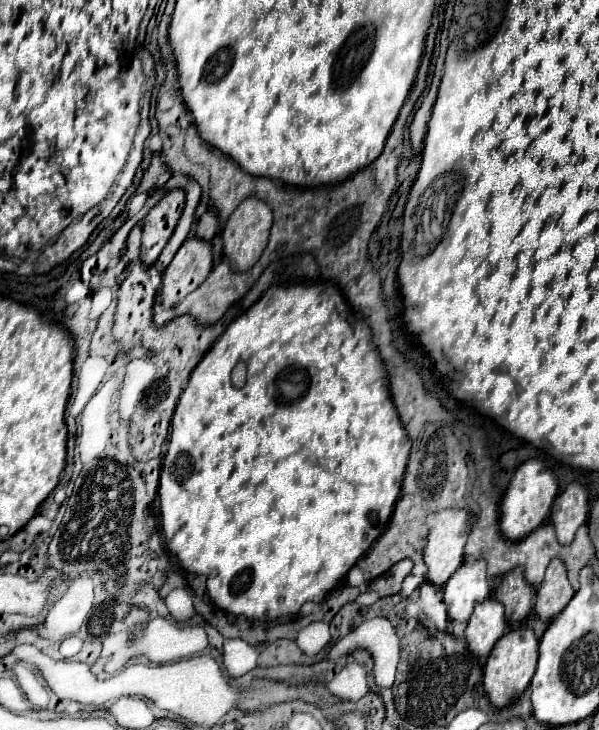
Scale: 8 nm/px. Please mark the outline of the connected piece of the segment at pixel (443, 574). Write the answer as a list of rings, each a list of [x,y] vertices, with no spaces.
[[[444,509],[440,513],[432,513],[426,519],[426,525],[430,527],[428,545],[424,549],[424,563],[428,567],[428,581],[436,587],[442,587],[456,569],[464,563],[464,545],[472,529],[472,519],[466,509]]]

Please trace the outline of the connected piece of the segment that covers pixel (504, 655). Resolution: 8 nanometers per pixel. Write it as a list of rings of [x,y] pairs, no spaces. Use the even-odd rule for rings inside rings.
[[[518,627],[512,629],[508,635],[504,635],[498,645],[494,645],[492,653],[488,655],[486,667],[484,667],[484,691],[492,703],[494,709],[502,709],[516,701],[526,687],[530,685],[536,669],[536,659],[538,659],[538,641],[528,627]]]

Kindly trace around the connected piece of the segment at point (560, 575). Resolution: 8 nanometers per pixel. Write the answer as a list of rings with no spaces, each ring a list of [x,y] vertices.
[[[552,559],[546,577],[536,593],[534,611],[542,621],[552,621],[574,597],[574,589],[566,577],[566,567],[560,559]]]

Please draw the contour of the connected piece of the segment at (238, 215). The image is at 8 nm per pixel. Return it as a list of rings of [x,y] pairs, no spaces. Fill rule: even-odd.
[[[248,197],[238,205],[238,209],[230,215],[222,231],[224,257],[230,261],[230,267],[234,271],[246,271],[256,265],[256,261],[260,259],[260,255],[268,245],[270,227],[272,227],[272,209],[264,201],[260,201],[258,197]]]

